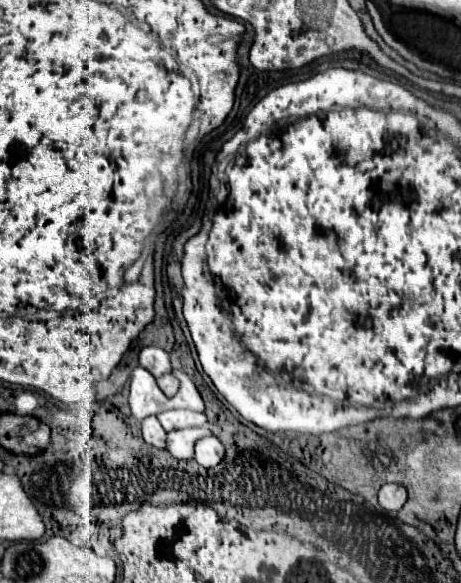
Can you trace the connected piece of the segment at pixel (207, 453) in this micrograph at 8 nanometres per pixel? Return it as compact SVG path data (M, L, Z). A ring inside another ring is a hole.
M208 435L208 437L202 437L196 441L194 445L194 459L210 469L210 467L216 467L224 457L224 445L214 437L214 435Z

